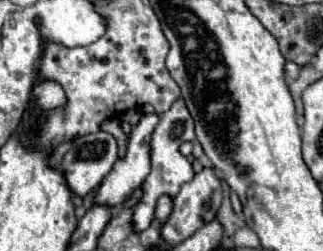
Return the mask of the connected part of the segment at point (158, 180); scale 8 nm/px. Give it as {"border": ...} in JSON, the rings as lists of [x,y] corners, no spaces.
{"border":[[[177,99],[169,111],[161,113],[159,123],[155,125],[153,133],[151,133],[151,173],[147,175],[147,179],[141,183],[141,199],[133,205],[133,231],[145,231],[155,217],[155,205],[159,201],[159,197],[169,195],[175,197],[181,189],[183,183],[191,181],[195,171],[191,167],[191,163],[187,161],[185,155],[179,153],[179,145],[183,141],[193,141],[195,139],[195,131],[193,131],[193,117],[189,115],[185,101]]]}

